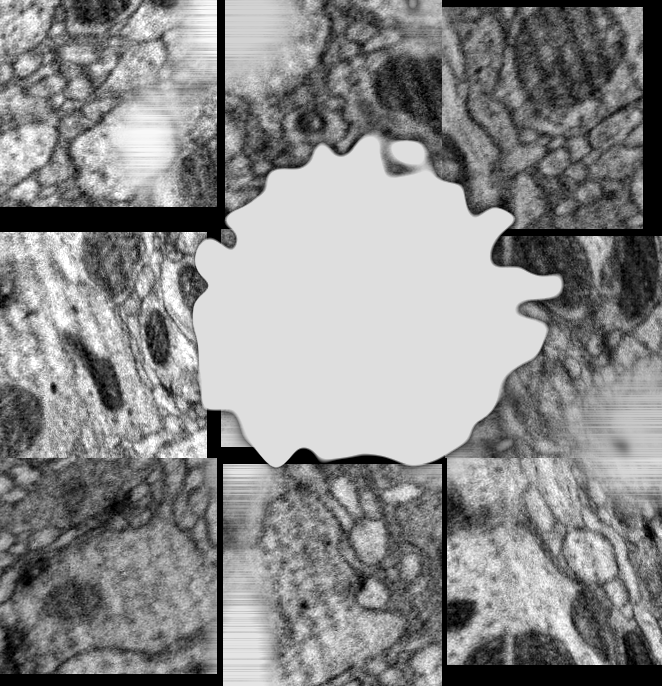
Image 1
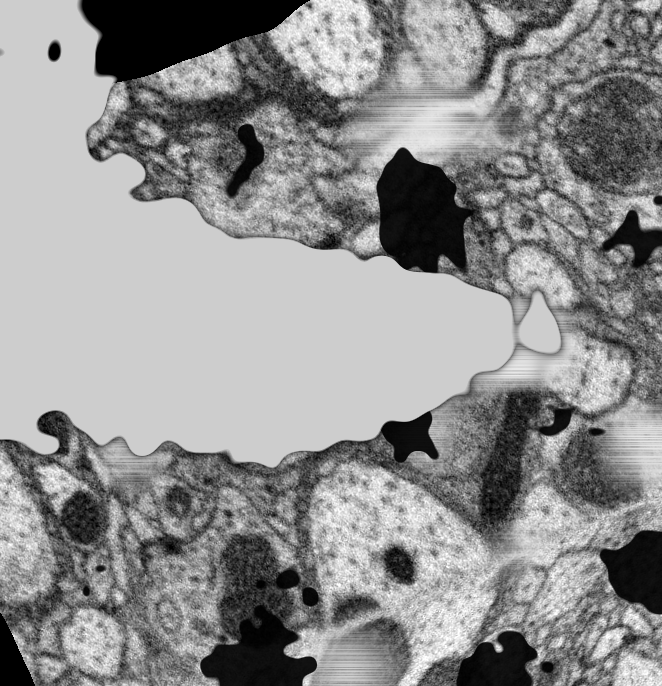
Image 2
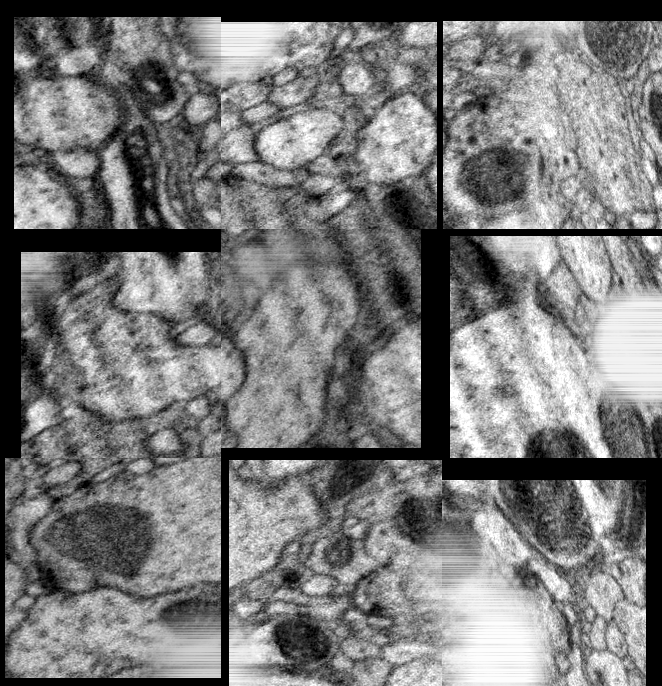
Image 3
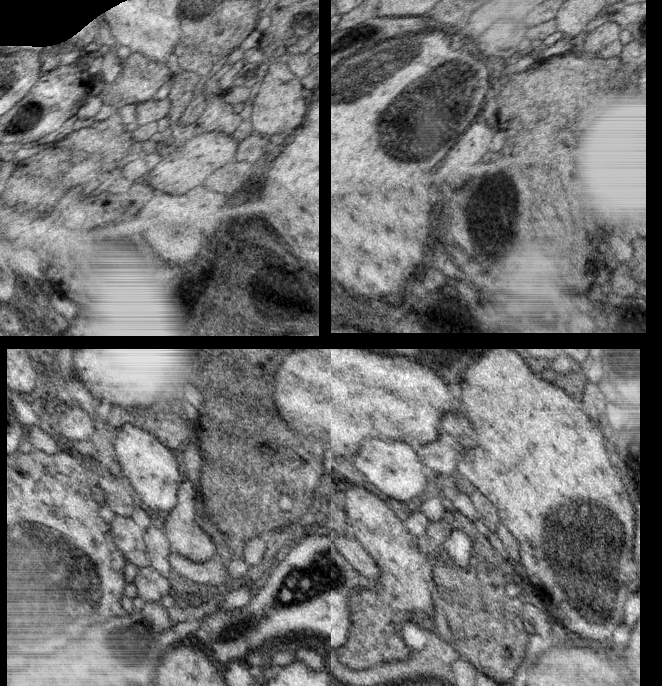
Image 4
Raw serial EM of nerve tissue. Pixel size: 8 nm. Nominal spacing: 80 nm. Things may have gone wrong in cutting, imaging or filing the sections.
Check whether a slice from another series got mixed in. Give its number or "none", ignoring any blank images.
none

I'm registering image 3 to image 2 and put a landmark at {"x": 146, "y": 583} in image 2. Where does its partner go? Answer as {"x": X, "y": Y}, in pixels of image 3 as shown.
{"x": 380, "y": 621}

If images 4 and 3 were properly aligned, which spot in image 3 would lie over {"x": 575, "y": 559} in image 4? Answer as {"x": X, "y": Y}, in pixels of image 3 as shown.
{"x": 118, "y": 521}

